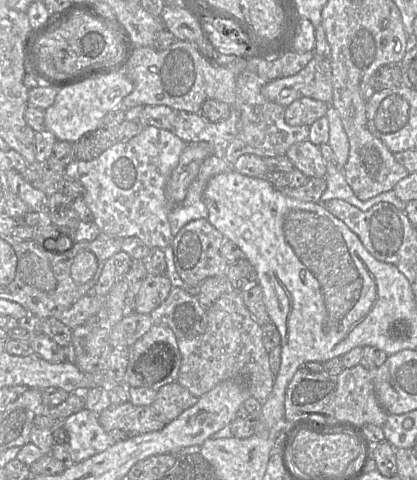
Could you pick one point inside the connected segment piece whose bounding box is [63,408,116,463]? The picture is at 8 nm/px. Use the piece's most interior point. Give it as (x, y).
(87, 437)

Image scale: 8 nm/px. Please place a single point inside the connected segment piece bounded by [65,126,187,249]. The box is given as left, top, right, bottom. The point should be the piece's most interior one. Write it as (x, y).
(124, 186)

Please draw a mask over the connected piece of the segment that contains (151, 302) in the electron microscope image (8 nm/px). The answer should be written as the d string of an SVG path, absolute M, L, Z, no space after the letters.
M166 274L147 276L136 296L134 312L151 314L168 297L172 284Z

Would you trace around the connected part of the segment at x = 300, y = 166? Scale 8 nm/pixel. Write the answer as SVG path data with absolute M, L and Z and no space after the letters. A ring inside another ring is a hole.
M309 139L293 144L286 152L295 168L303 172L308 178L325 177L326 162L319 146Z

